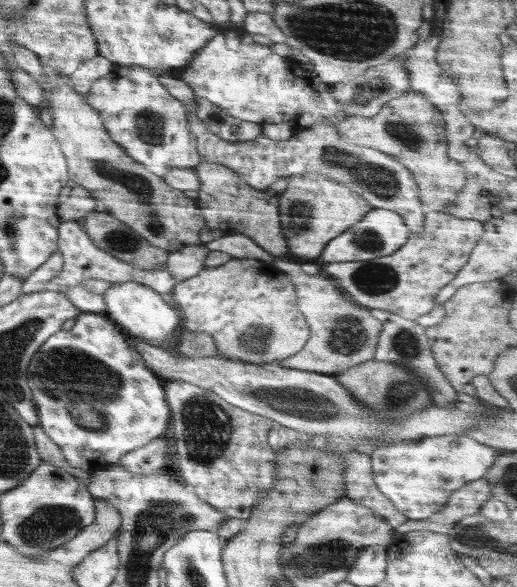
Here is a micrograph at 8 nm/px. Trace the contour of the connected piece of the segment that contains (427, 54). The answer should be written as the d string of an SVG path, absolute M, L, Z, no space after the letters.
M432 34L400 56L409 76L409 91L429 97L428 101L435 107L459 105L461 95L455 89L452 77L437 64L439 45L437 35Z

